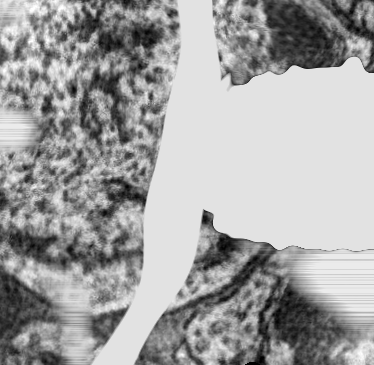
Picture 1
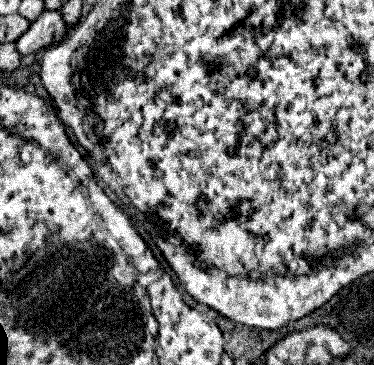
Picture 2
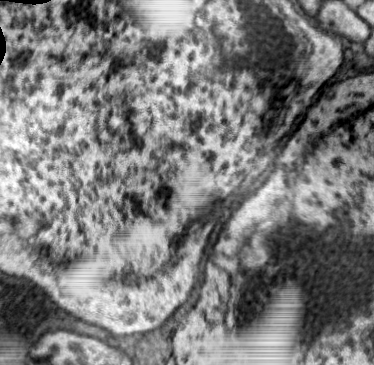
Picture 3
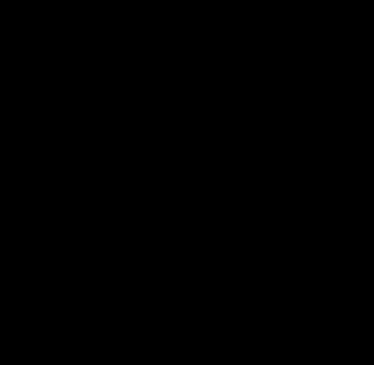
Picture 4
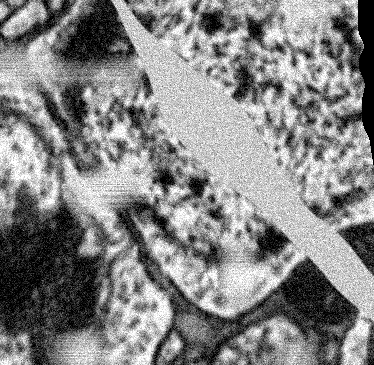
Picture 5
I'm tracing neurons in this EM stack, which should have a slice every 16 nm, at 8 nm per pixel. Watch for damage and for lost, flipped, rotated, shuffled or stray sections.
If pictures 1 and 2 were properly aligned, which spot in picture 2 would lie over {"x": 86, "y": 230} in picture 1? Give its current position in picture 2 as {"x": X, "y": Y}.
{"x": 272, "y": 251}

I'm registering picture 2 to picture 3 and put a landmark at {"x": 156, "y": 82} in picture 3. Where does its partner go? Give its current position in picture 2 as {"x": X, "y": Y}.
{"x": 212, "y": 96}

